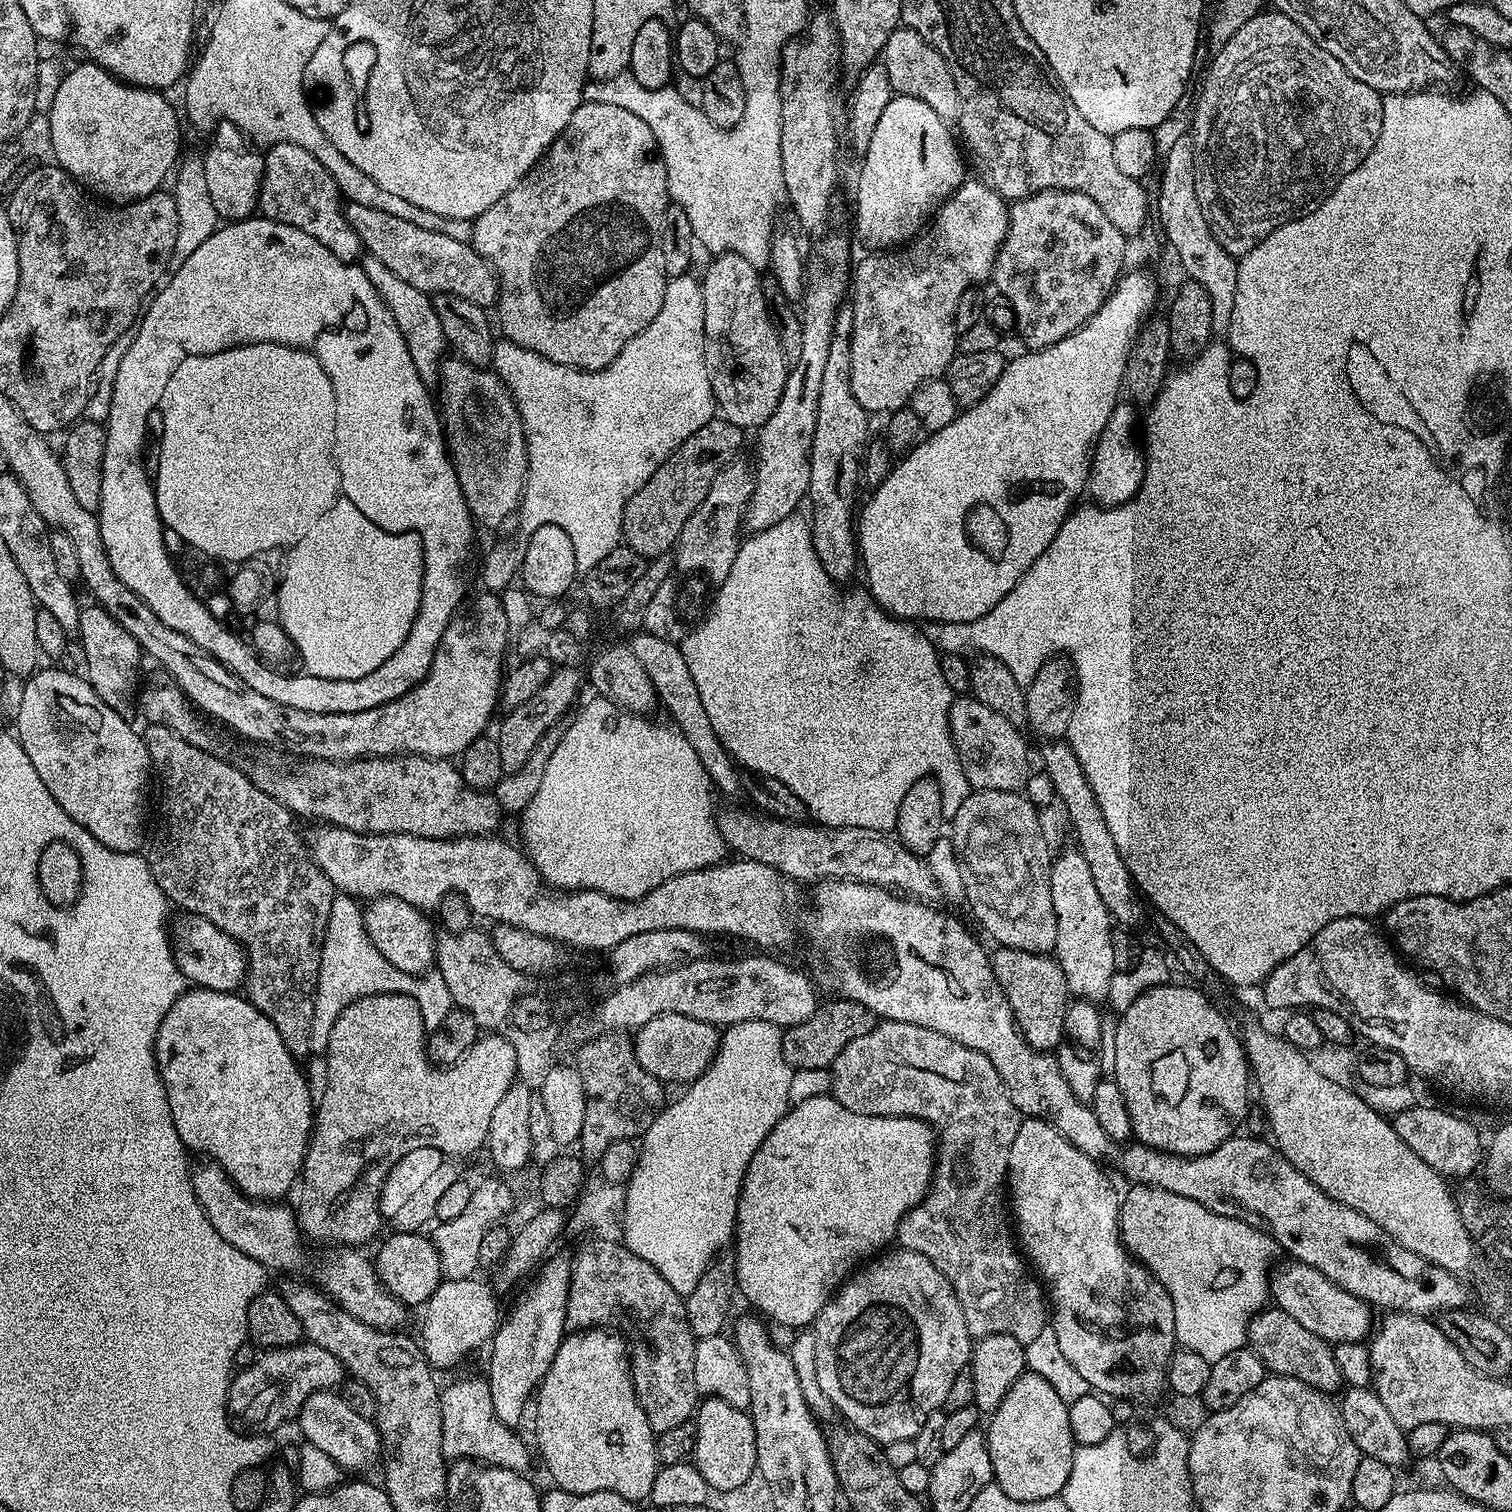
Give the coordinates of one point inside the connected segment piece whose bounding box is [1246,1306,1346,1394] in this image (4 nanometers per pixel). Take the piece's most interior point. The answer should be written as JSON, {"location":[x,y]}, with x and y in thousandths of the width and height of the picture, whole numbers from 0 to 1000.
{"location":[850,891]}

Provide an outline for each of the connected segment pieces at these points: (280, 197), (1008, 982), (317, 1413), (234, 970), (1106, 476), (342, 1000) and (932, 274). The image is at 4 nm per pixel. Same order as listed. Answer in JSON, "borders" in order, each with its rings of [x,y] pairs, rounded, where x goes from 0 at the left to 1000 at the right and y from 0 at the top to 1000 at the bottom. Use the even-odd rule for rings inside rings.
{"borders":[[[[183,94],[175,103],[175,120],[172,121],[171,140],[178,146],[185,146],[188,148],[193,148],[197,152],[205,155],[213,163],[216,163],[219,167],[227,167],[228,159],[233,159],[234,154],[228,144],[226,128],[222,118],[217,114],[216,110],[205,99],[202,99],[200,95],[192,94]]],[[[659,626],[658,629],[659,630],[657,629],[655,632],[656,646],[658,647],[659,652],[661,653],[664,662],[667,663],[667,667],[672,674],[673,680],[683,695],[688,697],[695,696],[701,692],[704,687],[704,668],[708,661],[708,657],[704,649],[701,638],[692,632],[677,630],[675,627]]],[[[214,919],[207,921],[202,926],[196,936],[196,940],[201,950],[201,952],[208,957],[218,962],[226,972],[243,971],[252,962],[253,953],[251,947],[246,939],[234,935],[231,930],[229,930],[227,923]]],[[[120,605],[120,608],[112,614],[114,632],[122,649],[131,653],[138,653],[142,656],[155,657],[162,650],[163,636],[161,627],[153,620],[149,618],[142,610],[133,606]]],[[[738,266],[735,268],[731,280],[728,288],[724,289],[721,302],[721,323],[728,327],[727,333],[737,335],[745,333],[751,327],[758,316],[758,304],[754,302],[754,296],[751,294],[753,288],[752,271],[748,267]]],[[[229,591],[220,592],[217,607],[213,614],[212,641],[209,645],[209,655],[206,659],[206,696],[214,696],[217,692],[217,685],[224,671],[237,659],[249,659],[250,657],[271,658],[277,665],[280,679],[286,683],[291,680],[300,665],[294,649],[276,647],[274,645],[265,643],[245,624],[241,614],[239,599]]],[[[648,118],[645,118],[638,118],[622,136],[610,155],[592,165],[574,168],[577,169],[573,170],[567,177],[565,175],[562,185],[563,257],[565,263],[567,263],[567,266],[575,274],[587,274],[599,269],[609,254],[624,249],[630,235],[633,235],[634,220],[631,216],[631,202],[638,193],[645,191],[648,189],[646,188],[655,183],[659,169],[667,156],[667,133],[655,122]]]]}

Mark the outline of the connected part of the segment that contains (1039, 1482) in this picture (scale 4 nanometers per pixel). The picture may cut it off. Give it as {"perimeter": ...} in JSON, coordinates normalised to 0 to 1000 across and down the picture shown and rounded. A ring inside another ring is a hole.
{"perimeter":[[[685,906],[677,907],[665,919],[665,925],[655,935],[656,939],[652,944],[653,962],[656,968],[657,981],[663,984],[668,991],[676,993],[683,993],[685,991],[694,991],[703,987],[706,978],[708,977],[710,953],[708,948],[706,929],[701,924],[701,921],[695,915],[693,910],[687,910]]]}

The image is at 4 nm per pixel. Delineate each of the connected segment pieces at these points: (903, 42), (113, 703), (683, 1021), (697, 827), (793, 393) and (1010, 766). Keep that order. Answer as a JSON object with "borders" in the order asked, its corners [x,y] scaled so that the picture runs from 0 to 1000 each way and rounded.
{"borders":[[[[594,17],[589,22],[585,28],[583,40],[588,47],[588,54],[591,62],[597,63],[606,63],[612,70],[615,70],[621,77],[627,78],[631,74],[631,67],[633,65],[632,55],[630,47],[618,30],[615,30],[604,19]]],[[[67,401],[54,401],[53,417],[52,423],[56,428],[56,437],[58,438],[57,450],[60,455],[63,457],[63,460],[75,472],[85,472],[88,470],[91,463],[91,456],[94,452],[93,446],[93,437],[94,432],[93,425],[85,419],[81,413]]],[[[435,671],[420,681],[421,701],[425,708],[430,710],[433,714],[457,716],[461,714],[474,700],[474,696],[476,695],[477,685],[477,681],[474,678],[454,673],[454,671]]],[[[392,462],[392,464],[382,472],[378,476],[378,479],[376,482],[372,482],[370,490],[368,492],[368,495],[364,499],[364,501],[361,504],[361,512],[358,512],[358,520],[356,520],[356,525],[353,525],[353,528],[349,531],[349,534],[346,537],[343,538],[343,542],[344,542],[344,553],[347,555],[345,558],[346,563],[348,564],[350,569],[351,569],[353,573],[354,574],[354,577],[357,579],[358,583],[360,585],[366,585],[366,588],[372,589],[374,591],[383,590],[384,589],[387,590],[397,590],[401,593],[405,593],[406,595],[417,596],[417,595],[425,595],[427,591],[430,591],[430,589],[433,589],[439,582],[442,581],[442,579],[446,579],[453,575],[466,575],[469,573],[474,573],[477,571],[476,569],[480,564],[480,559],[479,555],[476,554],[476,549],[474,547],[472,542],[472,536],[468,532],[466,532],[466,516],[465,513],[460,513],[460,509],[462,511],[462,503],[460,501],[460,498],[458,497],[454,492],[451,491],[451,487],[449,483],[445,483],[444,481],[436,481],[434,479],[431,479],[429,475],[425,473],[416,471],[413,469],[407,468],[405,465],[404,462],[402,462]]],[[[545,156],[538,163],[537,167],[538,173],[533,180],[533,192],[530,198],[530,235],[521,244],[517,265],[508,278],[501,283],[500,310],[499,307],[499,317],[491,342],[491,349],[495,349],[495,352],[497,353],[507,351],[519,341],[523,341],[525,339],[524,331],[531,331],[534,327],[541,261],[544,259],[544,247],[553,219],[553,207],[556,206],[558,197],[559,199],[562,180],[560,157]]],[[[635,459],[630,462],[627,468],[627,486],[630,488],[632,502],[635,502],[635,511],[641,522],[646,524],[671,524],[677,522],[680,497],[675,483],[659,469],[651,466],[642,459]]]]}

